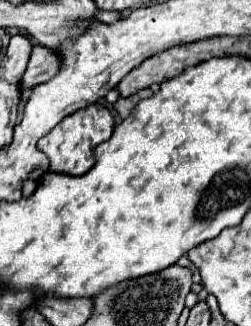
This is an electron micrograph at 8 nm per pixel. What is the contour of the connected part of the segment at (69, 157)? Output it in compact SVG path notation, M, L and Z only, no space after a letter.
M94 103L88 109L80 109L70 117L66 117L64 121L60 121L48 135L44 135L38 141L38 147L48 155L52 171L68 175L84 175L94 165L92 149L98 143L106 141L112 135L112 131L114 131L112 113L102 103Z

